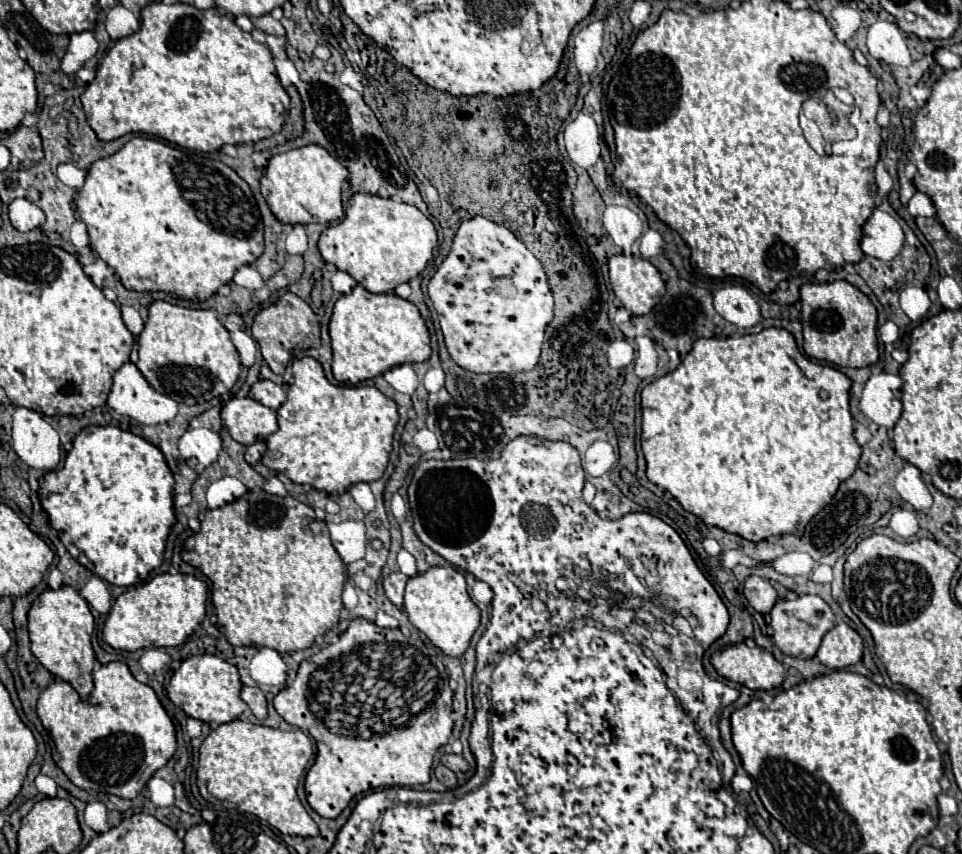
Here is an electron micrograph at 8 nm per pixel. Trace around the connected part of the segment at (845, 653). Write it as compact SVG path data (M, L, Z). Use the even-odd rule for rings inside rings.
M838 621L838 625L824 635L816 657L830 669L846 669L860 663L862 649L862 637L844 621Z

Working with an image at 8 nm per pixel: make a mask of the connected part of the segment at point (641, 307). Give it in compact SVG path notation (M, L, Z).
M614 255L608 259L614 295L632 315L646 315L666 293L660 271L646 259Z

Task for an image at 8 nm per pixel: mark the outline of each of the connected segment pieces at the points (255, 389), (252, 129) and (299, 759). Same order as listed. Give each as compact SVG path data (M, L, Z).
M256 381L252 385L252 399L256 399L258 403L270 407L270 409L278 409L284 401L286 401L286 393L280 385L272 383L272 381Z
M150 3L142 9L142 25L134 35L122 37L114 43L114 47L106 53L106 57L102 59L102 63L96 69L96 77L92 83L88 83L86 91L82 93L82 105L88 117L88 125L94 129L96 137L100 141L114 141L122 135L128 133L148 133L160 139L166 139L178 147L184 149L196 149L196 151L206 151L206 153L214 153L218 151L222 145L230 143L230 145L240 145L240 143L256 143L262 139L272 137L274 133L280 133L286 113L290 111L290 97L284 91L284 87L278 81L276 69L274 69L274 61L272 61L272 53L264 43L258 43L252 39L250 33L244 33L224 11L212 7L212 9L196 9L194 5L184 5L184 3Z
M240 719L218 725L200 747L200 795L212 805L252 813L284 835L314 837L318 835L318 825L306 813L296 793L312 753L312 741L300 729L280 731Z

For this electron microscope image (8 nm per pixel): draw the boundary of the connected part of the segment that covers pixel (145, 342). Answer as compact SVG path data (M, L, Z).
M156 301L148 309L148 321L138 343L136 367L156 391L172 397L176 403L206 403L230 391L238 381L240 355L214 309L186 309Z

